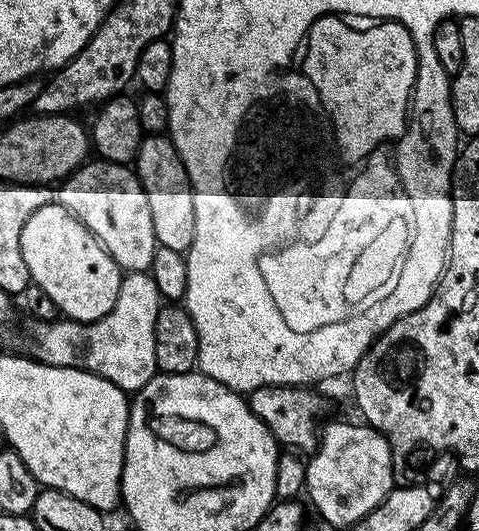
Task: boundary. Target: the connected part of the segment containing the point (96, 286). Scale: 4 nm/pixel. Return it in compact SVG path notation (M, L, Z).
M53 201L30 213L30 221L22 225L20 244L32 282L44 290L50 301L54 301L57 312L63 318L93 323L114 309L122 269L96 240L94 233L90 233L90 229L86 229L86 225L82 225L82 221L74 217L68 208Z

